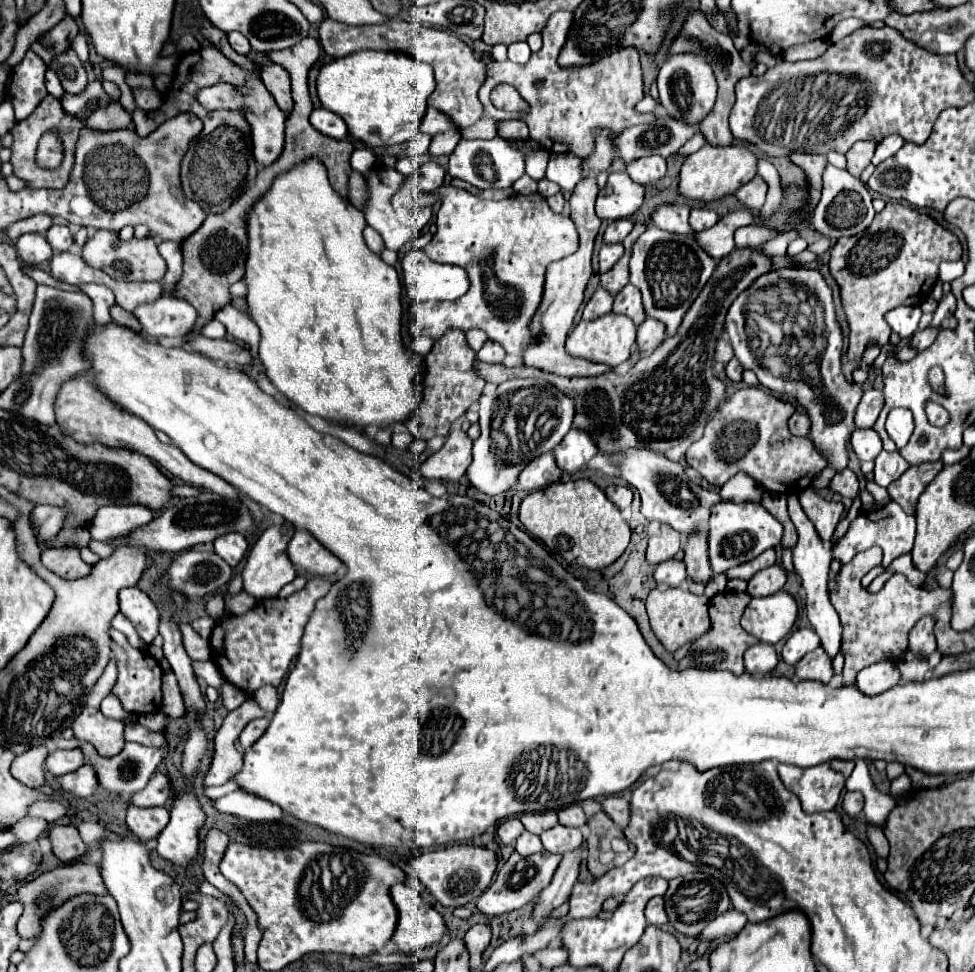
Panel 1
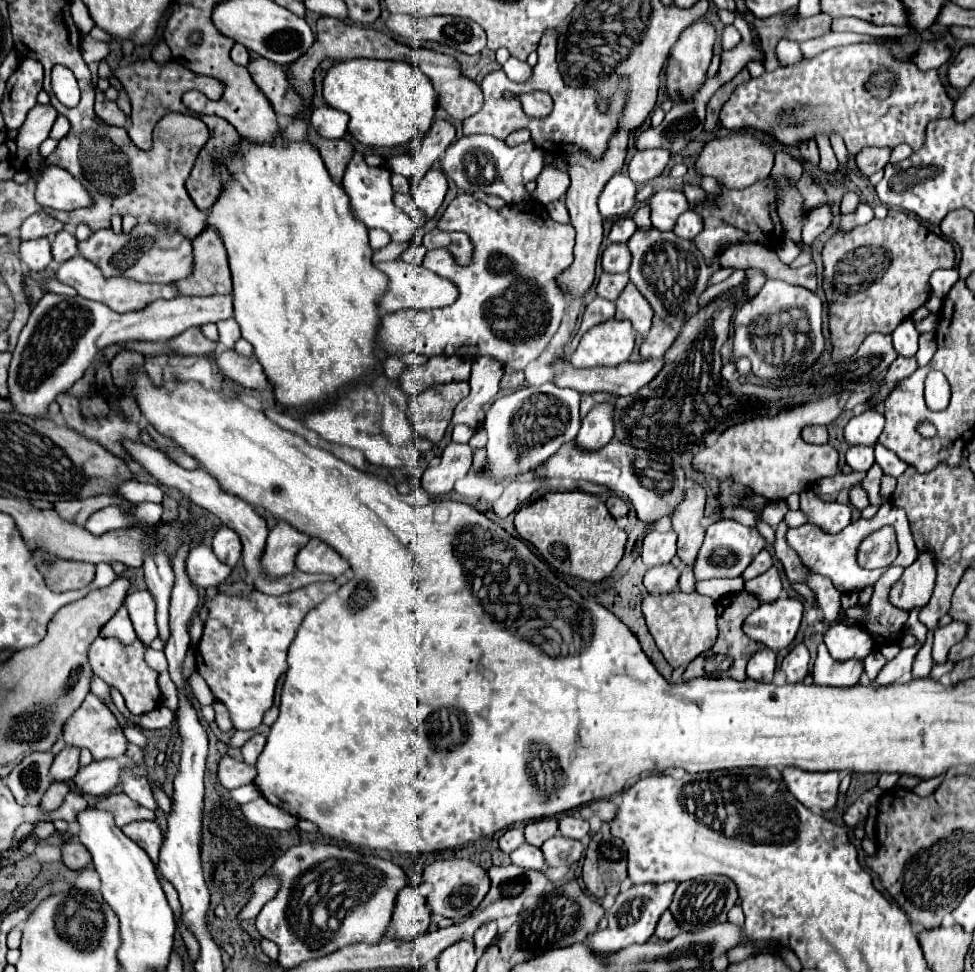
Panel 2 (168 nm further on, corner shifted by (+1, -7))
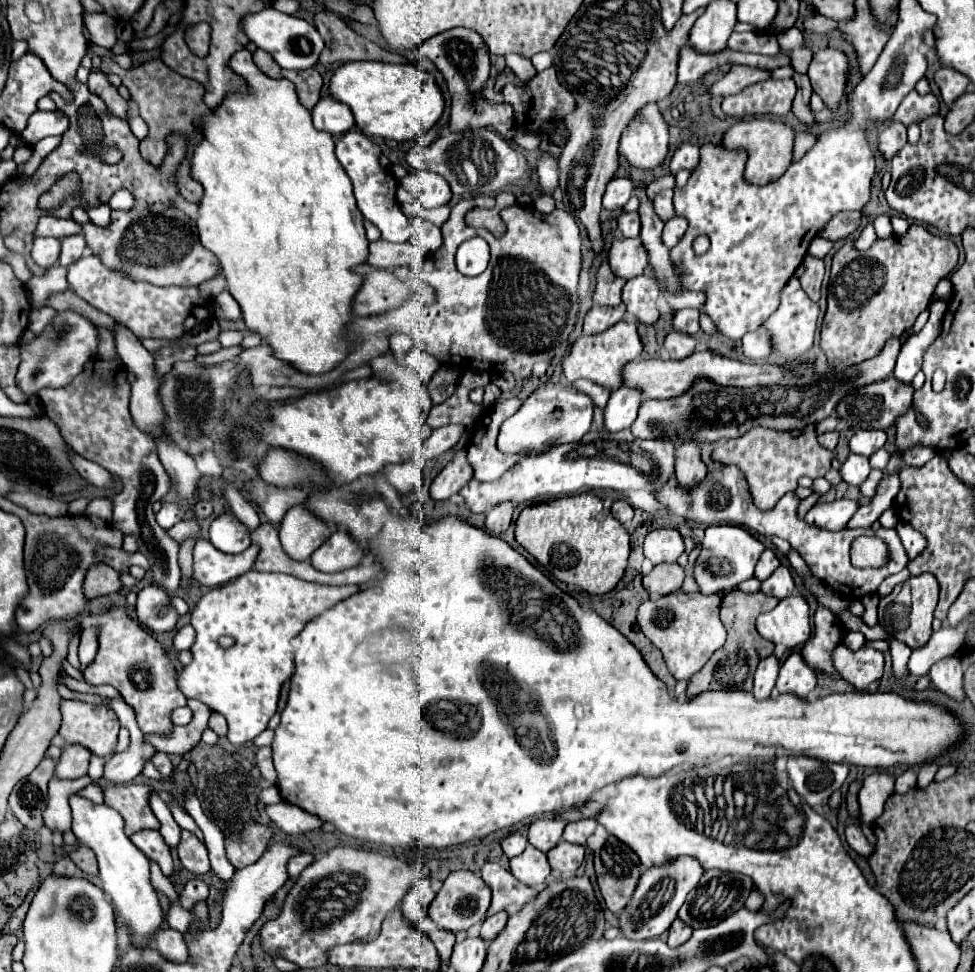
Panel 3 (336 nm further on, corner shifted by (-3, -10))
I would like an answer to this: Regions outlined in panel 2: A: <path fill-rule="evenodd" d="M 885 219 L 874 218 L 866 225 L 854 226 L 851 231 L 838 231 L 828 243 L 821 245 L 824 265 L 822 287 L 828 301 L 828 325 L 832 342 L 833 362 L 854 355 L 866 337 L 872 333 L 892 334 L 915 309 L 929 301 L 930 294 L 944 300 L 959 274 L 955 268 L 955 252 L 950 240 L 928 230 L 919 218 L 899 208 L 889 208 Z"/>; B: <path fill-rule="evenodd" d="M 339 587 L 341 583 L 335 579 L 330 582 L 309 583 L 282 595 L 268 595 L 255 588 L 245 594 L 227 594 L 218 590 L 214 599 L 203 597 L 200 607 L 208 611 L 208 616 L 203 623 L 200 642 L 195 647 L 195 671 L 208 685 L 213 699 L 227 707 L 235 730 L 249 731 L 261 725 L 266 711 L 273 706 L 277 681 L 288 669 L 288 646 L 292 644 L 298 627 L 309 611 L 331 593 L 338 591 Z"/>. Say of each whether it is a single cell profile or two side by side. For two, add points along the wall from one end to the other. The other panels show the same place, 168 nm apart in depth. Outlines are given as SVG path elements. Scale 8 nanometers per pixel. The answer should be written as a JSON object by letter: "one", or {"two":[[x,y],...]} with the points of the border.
{"A":{"two":[[954,268],[936,268],[931,273],[928,280],[931,293]]},"B":"one"}

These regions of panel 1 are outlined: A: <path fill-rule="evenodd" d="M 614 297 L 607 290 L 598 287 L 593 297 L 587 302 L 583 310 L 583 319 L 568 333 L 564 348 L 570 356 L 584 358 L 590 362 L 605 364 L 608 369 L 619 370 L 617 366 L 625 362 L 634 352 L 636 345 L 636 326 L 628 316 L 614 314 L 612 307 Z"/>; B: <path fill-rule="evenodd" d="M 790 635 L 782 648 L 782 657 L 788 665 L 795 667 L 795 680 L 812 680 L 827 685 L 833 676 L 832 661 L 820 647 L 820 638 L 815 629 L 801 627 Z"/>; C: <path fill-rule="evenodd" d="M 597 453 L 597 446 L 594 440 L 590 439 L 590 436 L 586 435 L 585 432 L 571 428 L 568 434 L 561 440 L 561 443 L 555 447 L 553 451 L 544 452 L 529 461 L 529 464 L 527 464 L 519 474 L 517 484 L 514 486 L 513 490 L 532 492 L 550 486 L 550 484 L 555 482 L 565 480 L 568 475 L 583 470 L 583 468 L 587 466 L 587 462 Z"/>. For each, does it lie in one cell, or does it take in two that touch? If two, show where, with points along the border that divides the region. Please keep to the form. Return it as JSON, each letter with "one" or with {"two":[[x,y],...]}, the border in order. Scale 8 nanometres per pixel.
{"A":{"two":[[611,312],[591,320],[581,319]]},"B":{"two":[[819,647],[817,646],[805,653],[794,665]]},"C":{"two":[[552,451],[554,461],[565,477]]}}

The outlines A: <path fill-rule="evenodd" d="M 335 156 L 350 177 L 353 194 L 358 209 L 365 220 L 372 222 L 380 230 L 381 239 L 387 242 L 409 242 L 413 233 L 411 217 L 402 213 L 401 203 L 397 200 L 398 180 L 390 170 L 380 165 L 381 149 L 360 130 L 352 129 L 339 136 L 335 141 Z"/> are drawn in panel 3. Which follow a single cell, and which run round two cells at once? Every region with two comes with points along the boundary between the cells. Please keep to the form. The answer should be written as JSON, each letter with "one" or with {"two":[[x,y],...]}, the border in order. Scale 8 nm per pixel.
{"A":"one"}

